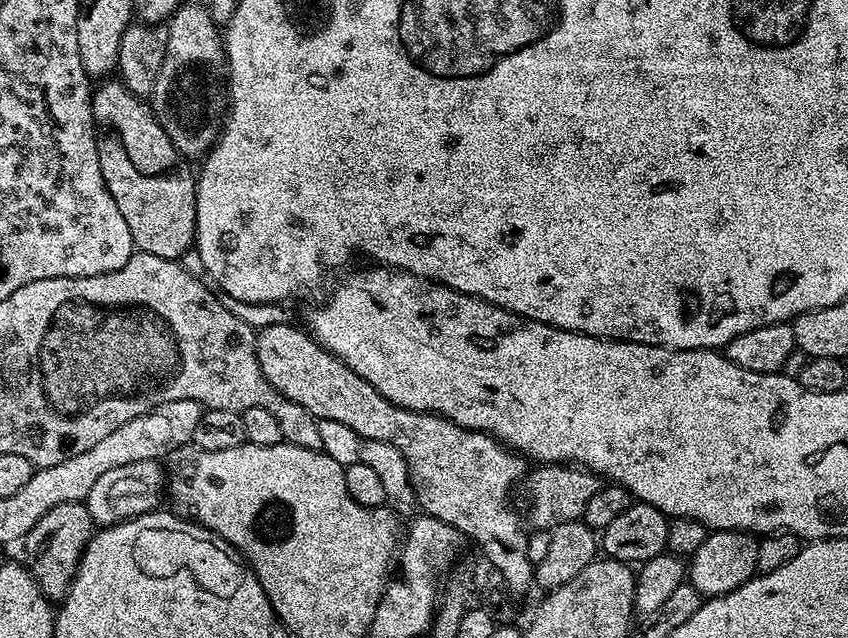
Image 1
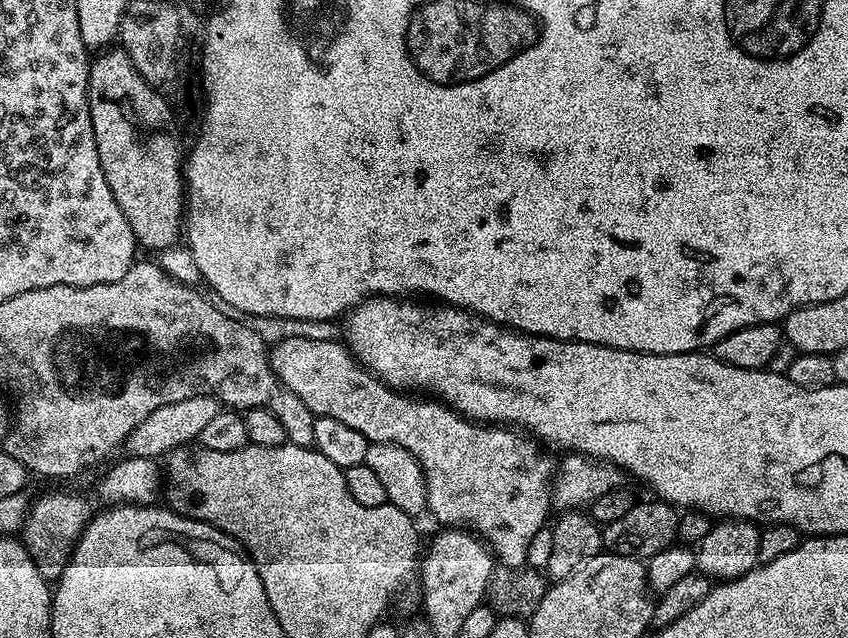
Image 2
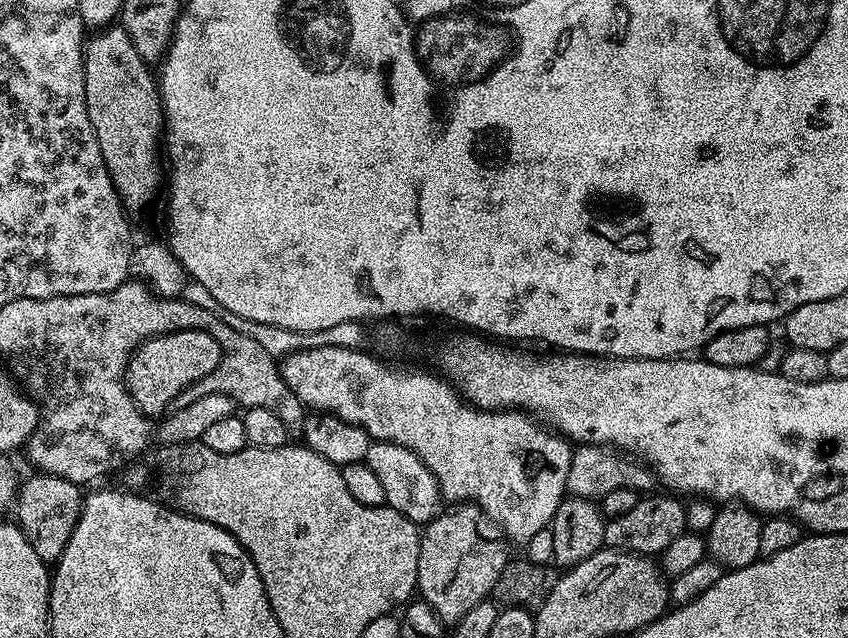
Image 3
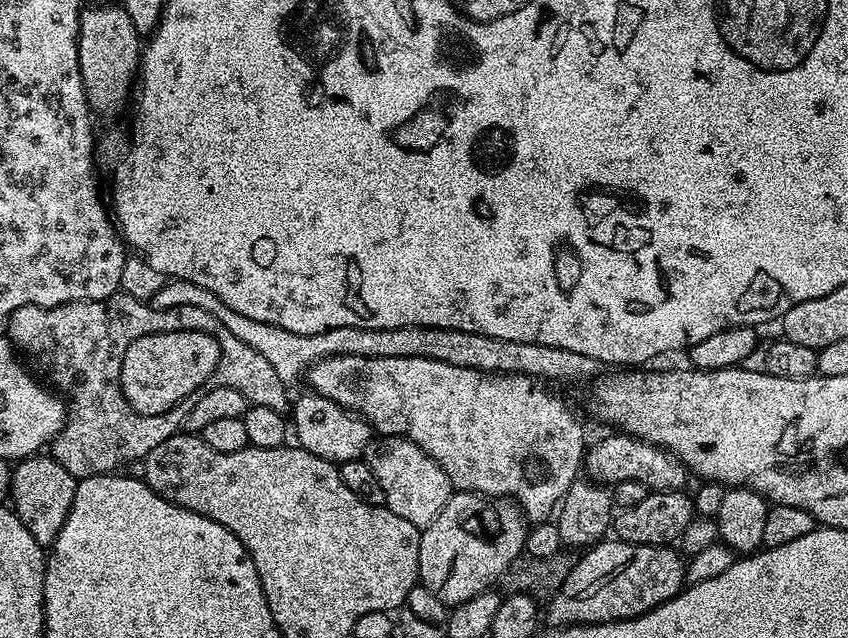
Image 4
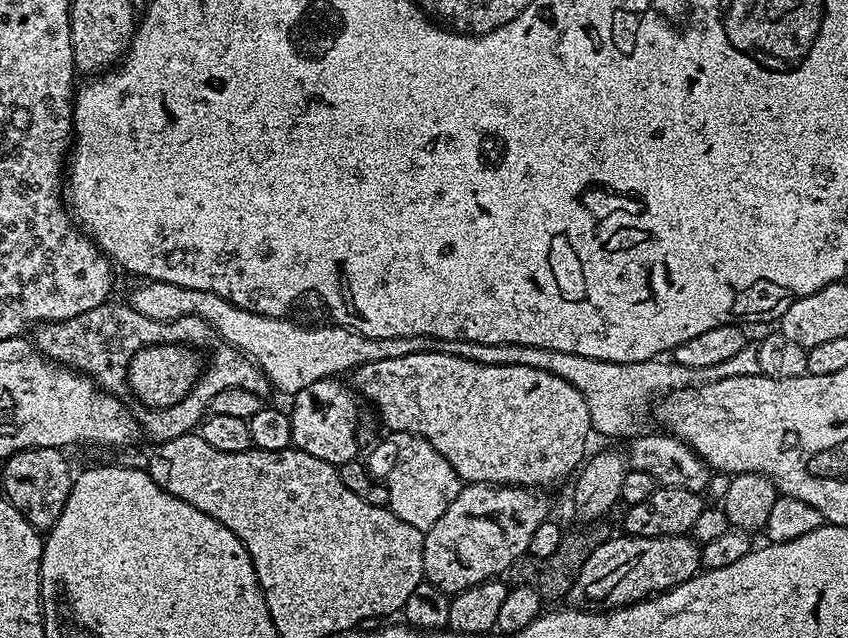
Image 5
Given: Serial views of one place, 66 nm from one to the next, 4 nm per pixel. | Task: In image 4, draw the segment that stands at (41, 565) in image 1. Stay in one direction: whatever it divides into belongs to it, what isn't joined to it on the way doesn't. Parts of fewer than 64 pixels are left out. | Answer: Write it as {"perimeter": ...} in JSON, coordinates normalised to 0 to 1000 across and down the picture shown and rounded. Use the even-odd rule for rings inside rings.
{"perimeter":[[[57,712],[32,716],[15,732],[13,795],[21,813],[31,824],[31,831],[40,837],[47,854],[59,856],[68,843],[83,806],[91,757],[91,748],[83,745],[78,730],[73,730]]]}

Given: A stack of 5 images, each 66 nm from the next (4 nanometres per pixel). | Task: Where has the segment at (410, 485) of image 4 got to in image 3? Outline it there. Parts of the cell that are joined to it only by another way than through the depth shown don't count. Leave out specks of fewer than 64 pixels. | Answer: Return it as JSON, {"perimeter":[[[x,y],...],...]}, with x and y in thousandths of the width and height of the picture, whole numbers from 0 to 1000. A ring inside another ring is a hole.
{"perimeter":[[[459,690],[435,694],[428,726],[434,727],[436,737],[441,737],[441,743],[446,748],[446,757],[455,773],[454,792],[469,799],[469,806],[474,806],[483,818],[493,824],[504,824],[520,801],[521,779],[512,743],[501,730],[498,718],[479,705],[479,699],[469,699]]]}

